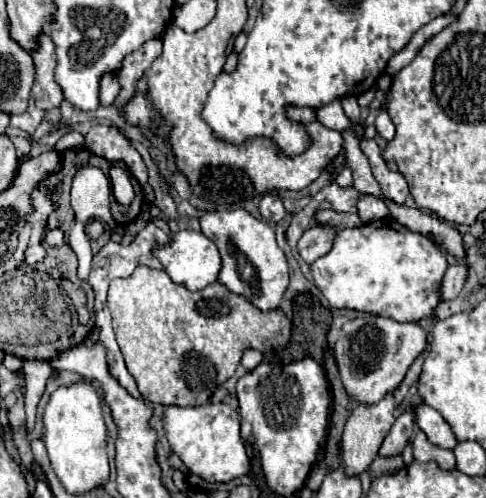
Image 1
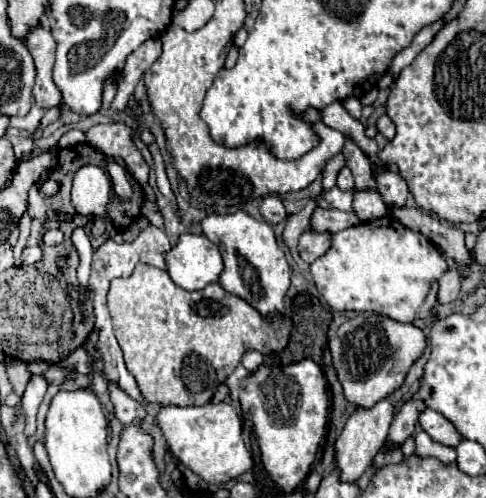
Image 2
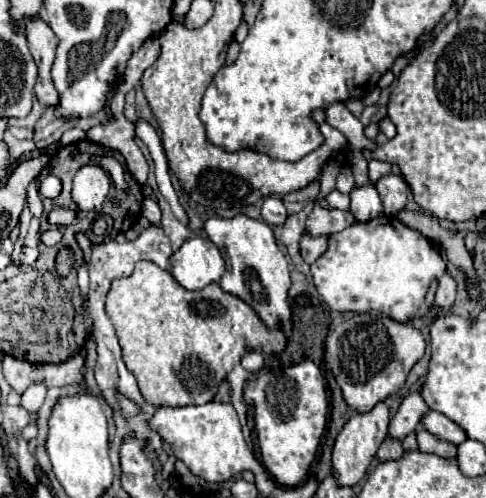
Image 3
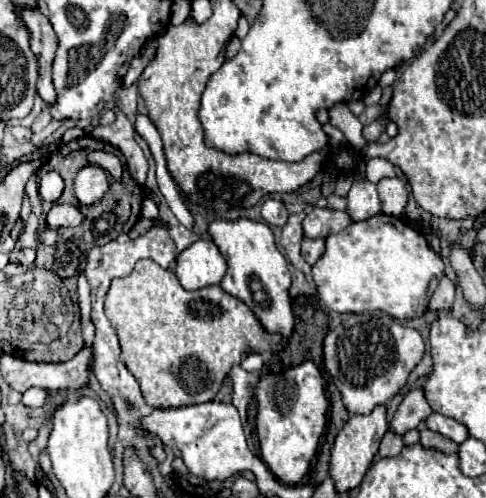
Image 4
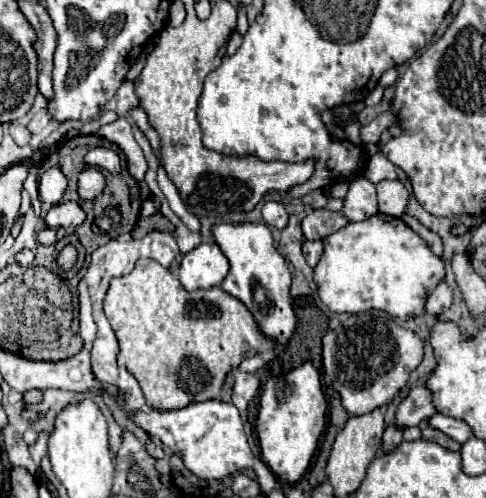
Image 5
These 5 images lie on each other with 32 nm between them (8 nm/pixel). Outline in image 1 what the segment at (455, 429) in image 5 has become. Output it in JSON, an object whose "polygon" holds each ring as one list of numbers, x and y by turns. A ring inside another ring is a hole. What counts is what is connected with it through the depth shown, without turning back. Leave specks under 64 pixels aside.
{"polygon":[[420,404,420,408,416,408,416,424,426,432,428,440,432,444,436,444,440,448,456,448,458,440,452,432,450,424,434,408]]}

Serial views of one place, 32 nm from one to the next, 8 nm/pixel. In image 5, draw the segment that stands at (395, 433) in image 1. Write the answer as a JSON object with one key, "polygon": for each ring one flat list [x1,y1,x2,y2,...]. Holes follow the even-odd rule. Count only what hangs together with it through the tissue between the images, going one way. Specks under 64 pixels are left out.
{"polygon":[[414,386,410,394,404,398,404,402,398,406,394,422,400,428,418,426,422,420,428,420,434,414,436,408,432,404,432,392,426,386]]}

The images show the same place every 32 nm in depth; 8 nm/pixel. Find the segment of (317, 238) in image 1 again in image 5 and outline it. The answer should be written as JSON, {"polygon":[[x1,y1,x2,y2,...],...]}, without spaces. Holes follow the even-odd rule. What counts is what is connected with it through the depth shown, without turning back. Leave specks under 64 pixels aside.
{"polygon":[[316,240,316,242,304,242,304,246,302,246,302,254,304,254,304,258,306,258,306,262,308,262,308,266,316,266,318,264,318,260,320,260,320,256,322,256,322,242,320,240]]}

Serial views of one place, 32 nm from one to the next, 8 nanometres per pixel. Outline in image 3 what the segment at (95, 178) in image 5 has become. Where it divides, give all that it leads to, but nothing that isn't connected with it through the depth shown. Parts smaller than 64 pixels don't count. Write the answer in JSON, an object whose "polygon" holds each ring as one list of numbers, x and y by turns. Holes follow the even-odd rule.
{"polygon":[[88,164,82,166,74,176,72,198,76,200,78,210,100,210,106,200,108,188,110,188,108,174,100,166]]}

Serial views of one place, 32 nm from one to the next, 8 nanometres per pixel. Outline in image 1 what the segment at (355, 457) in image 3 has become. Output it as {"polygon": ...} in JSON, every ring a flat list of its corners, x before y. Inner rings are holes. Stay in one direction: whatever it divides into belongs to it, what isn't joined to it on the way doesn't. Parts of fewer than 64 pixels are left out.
{"polygon":[[392,394,384,396,378,404,372,404,372,406,366,406,366,404,358,404,354,408,354,412,350,414,346,426,344,426,344,432,342,432,342,438,340,438,340,466,344,468,346,476,360,476,370,464,372,460,376,458,378,454,378,448,382,446,386,434,390,432,390,426,394,424,394,398]]}

